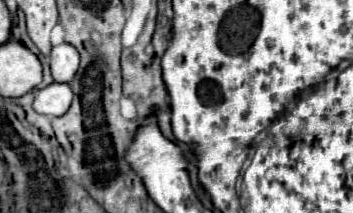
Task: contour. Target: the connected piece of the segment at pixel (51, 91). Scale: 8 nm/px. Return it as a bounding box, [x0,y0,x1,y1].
[34,83,72,117]

